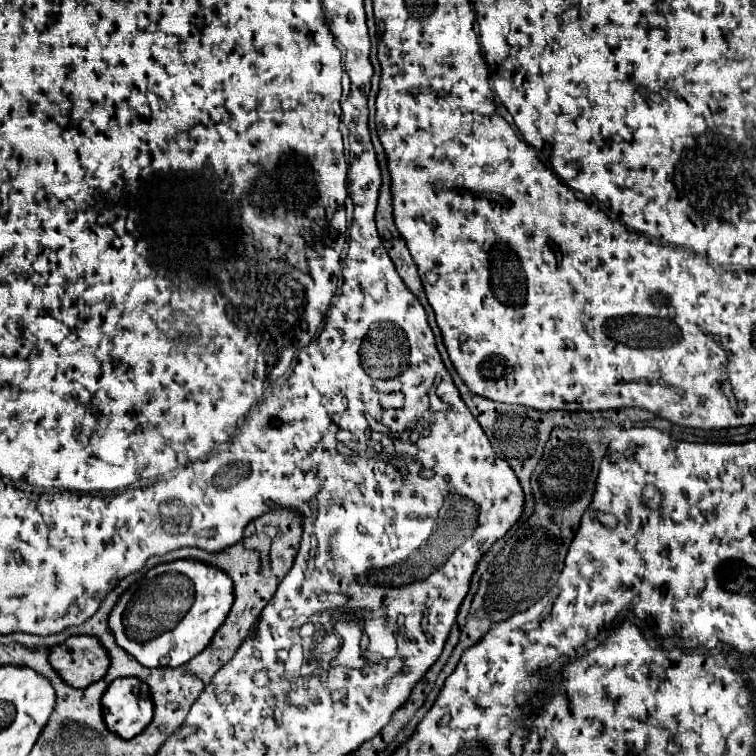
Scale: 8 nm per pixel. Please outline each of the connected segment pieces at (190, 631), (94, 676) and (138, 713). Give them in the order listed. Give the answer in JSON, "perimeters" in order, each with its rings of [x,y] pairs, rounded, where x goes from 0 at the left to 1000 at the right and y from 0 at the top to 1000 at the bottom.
{"perimeters":[[[[254,738],[230,741],[222,746],[209,746],[198,751],[185,770],[175,772],[159,788],[143,823],[148,825],[153,849],[164,860],[169,860],[169,865],[175,865],[185,878],[196,884],[206,884],[206,881],[233,884],[246,878],[251,870],[265,865],[278,852],[286,833],[296,825],[307,799],[310,799],[310,772],[296,754],[280,746],[272,746],[267,741],[254,741]]],[[[93,841],[66,860],[66,878],[85,902],[114,910],[143,889],[146,868],[127,841]]],[[[183,897],[151,899],[135,921],[135,947],[143,966],[159,976],[177,976],[204,947],[204,929],[193,902]]]]}

